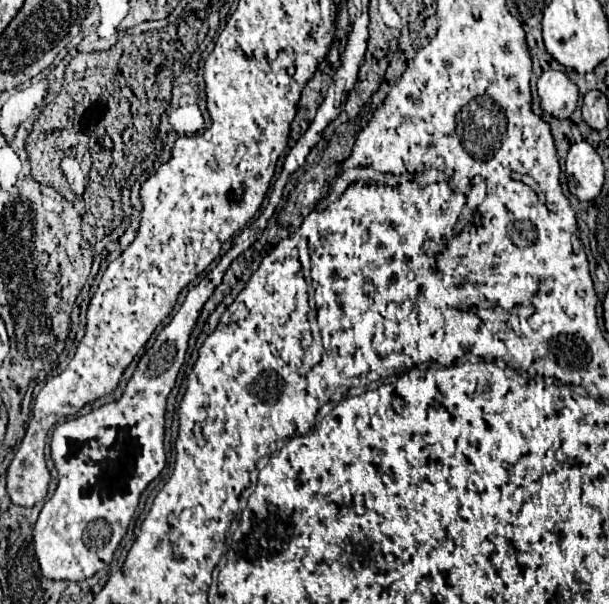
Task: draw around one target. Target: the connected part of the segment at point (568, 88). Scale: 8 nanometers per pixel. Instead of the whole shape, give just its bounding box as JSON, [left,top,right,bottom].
[537,71,577,119]

